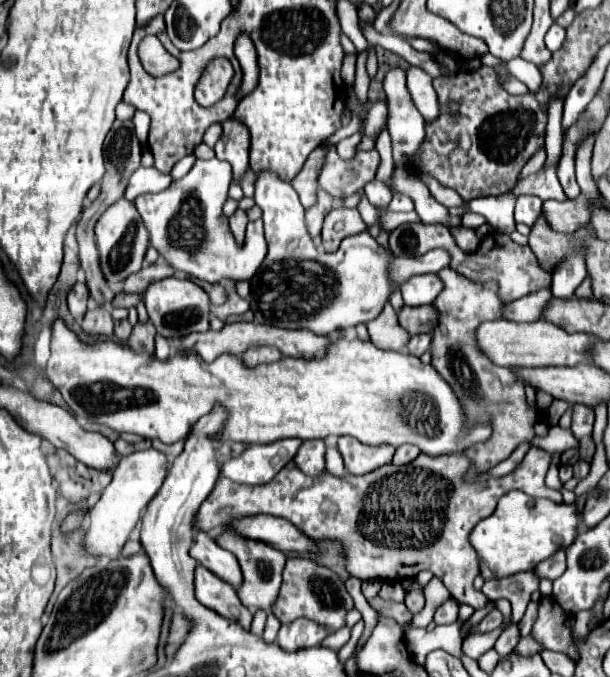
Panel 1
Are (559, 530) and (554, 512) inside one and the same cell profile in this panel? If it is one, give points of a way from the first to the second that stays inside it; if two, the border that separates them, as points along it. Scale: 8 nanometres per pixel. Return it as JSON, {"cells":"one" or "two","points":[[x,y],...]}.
{"cells":"one","points":[[559,521]]}

